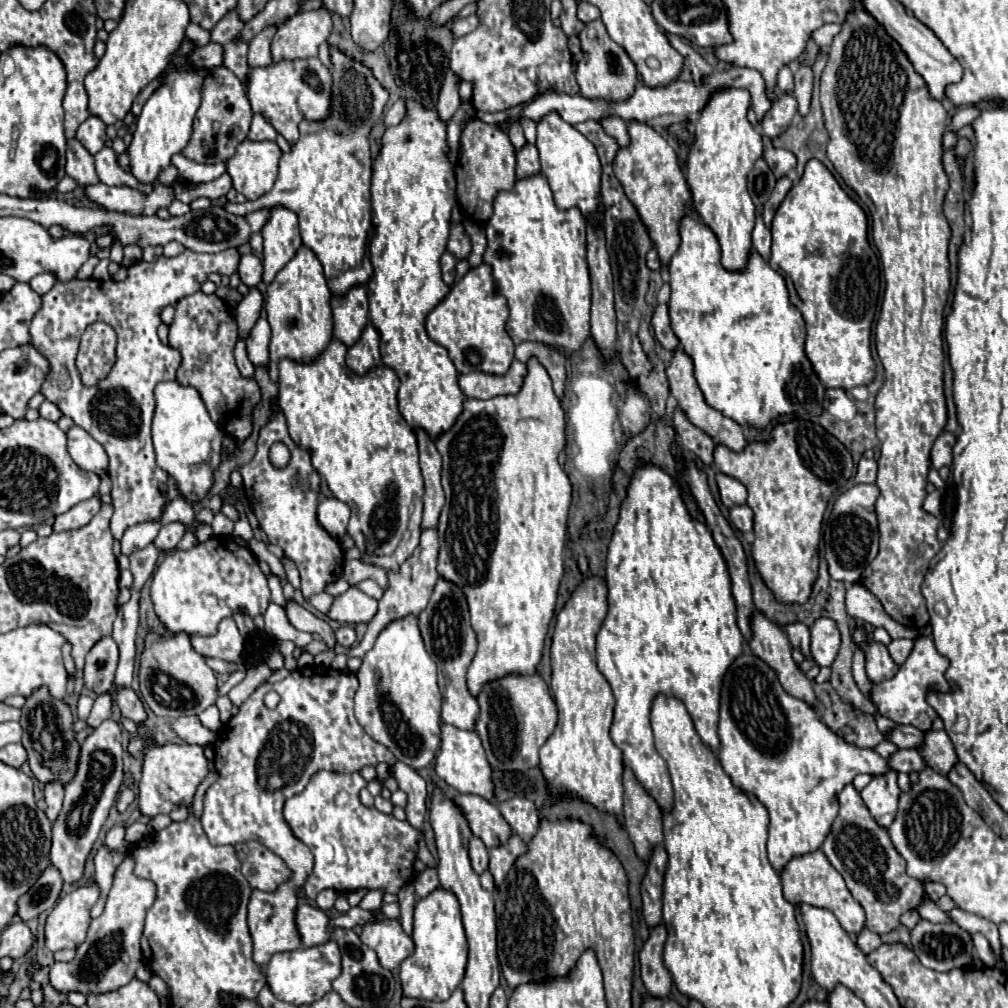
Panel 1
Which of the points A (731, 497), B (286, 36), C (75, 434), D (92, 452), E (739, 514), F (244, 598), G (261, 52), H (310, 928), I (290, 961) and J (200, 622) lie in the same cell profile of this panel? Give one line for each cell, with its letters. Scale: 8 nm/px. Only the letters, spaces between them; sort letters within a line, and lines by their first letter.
A
B
C D
E
F J
G
H
I

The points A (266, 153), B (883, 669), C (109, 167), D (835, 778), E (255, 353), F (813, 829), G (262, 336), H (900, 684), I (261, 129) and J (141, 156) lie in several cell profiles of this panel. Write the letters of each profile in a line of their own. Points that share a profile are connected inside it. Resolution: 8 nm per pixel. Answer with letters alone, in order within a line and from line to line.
A
B
C
D F
E G
H
I
J

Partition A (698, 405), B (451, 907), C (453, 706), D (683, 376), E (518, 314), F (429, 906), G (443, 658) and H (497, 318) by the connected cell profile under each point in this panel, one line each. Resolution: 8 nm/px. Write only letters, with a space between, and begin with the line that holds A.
A D
B F
C G
E
H

